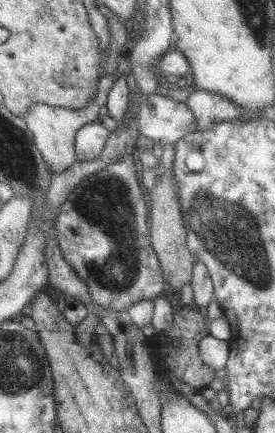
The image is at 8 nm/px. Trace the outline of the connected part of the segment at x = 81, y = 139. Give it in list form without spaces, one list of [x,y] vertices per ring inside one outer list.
[[[101,121],[88,123],[78,130],[76,138],[77,159],[84,161],[96,161],[103,154],[111,133],[108,127],[104,127]]]

